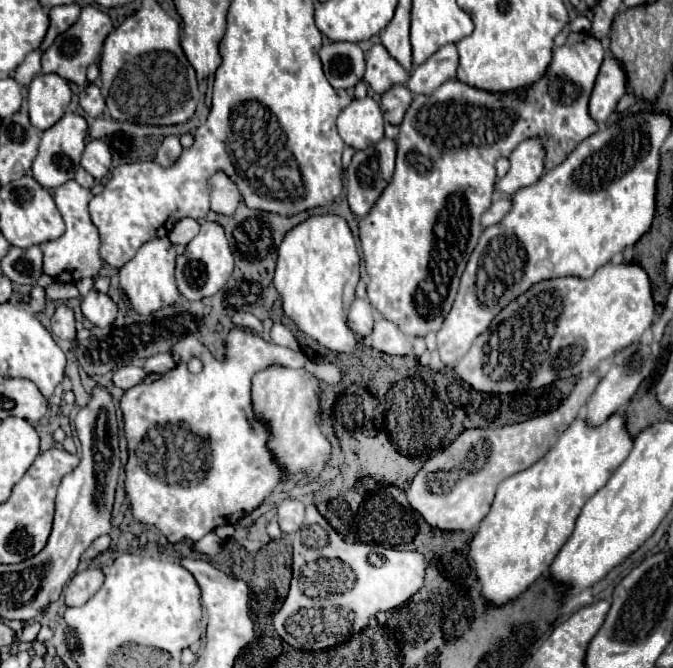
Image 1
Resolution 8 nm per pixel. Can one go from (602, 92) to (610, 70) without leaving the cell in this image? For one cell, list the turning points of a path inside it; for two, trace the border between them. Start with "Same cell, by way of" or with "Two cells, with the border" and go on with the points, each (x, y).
Same cell, by way of (601, 91), (612, 80)

